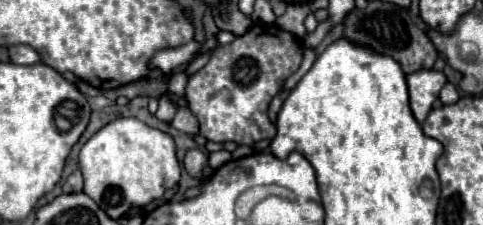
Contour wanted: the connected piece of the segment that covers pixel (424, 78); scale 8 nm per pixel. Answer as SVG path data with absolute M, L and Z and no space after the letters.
M422 69L420 73L408 75L408 91L410 91L410 107L418 123L426 119L432 109L432 103L438 99L440 89L446 85L446 75L434 69Z

